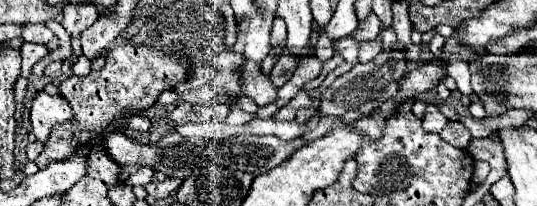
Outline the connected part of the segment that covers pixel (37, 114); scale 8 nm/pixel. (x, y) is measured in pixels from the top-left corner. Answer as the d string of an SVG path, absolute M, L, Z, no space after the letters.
M35 92L35 98L31 102L31 114L29 114L33 134L39 142L45 142L49 138L49 130L57 122L73 120L71 106L61 96L49 96L45 92Z

